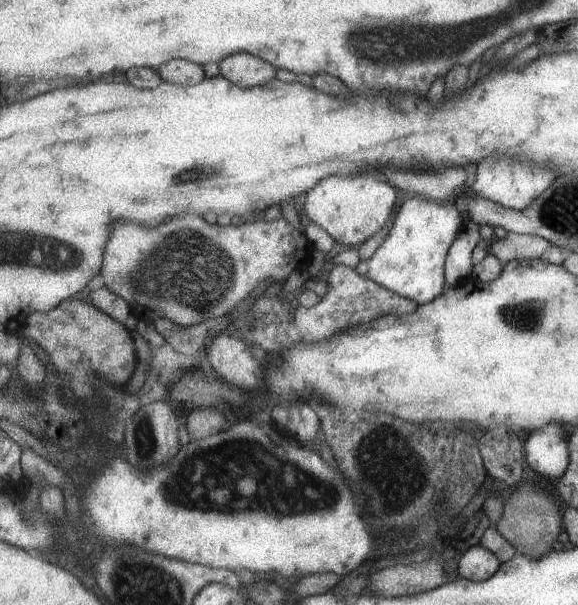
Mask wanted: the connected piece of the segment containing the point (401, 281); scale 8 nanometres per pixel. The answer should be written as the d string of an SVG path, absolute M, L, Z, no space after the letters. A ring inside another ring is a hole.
M408 199L400 205L392 227L371 257L355 265L356 273L417 305L428 303L443 292L442 263L458 231L466 227L465 219L463 208L455 200Z

